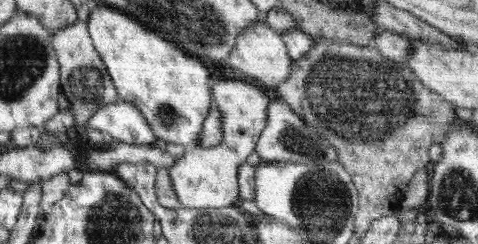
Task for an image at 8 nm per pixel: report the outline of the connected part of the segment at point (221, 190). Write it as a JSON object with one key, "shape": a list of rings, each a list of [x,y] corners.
{"shape":[[[219,80],[211,85],[212,106],[221,115],[222,139],[215,146],[190,148],[169,170],[173,189],[181,207],[218,209],[239,205],[239,166],[254,151],[267,120],[271,100],[258,88],[244,81]]]}

